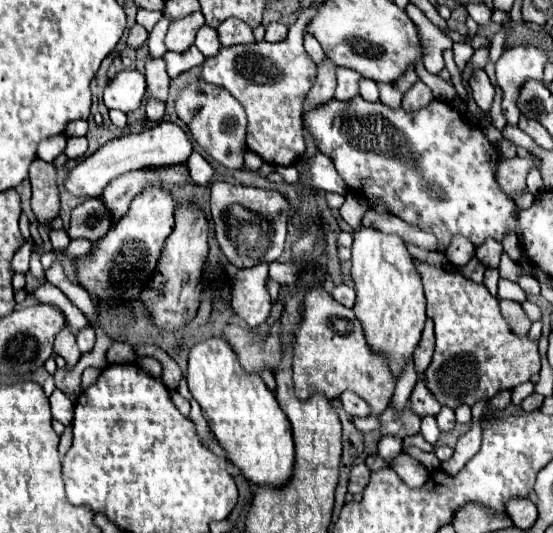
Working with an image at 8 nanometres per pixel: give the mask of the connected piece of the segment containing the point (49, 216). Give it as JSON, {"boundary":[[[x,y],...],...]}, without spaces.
{"boundary":[[[36,158],[30,168],[30,182],[32,182],[32,210],[36,214],[36,220],[46,232],[50,232],[52,230],[50,222],[58,216],[60,210],[60,192],[54,164]]]}

